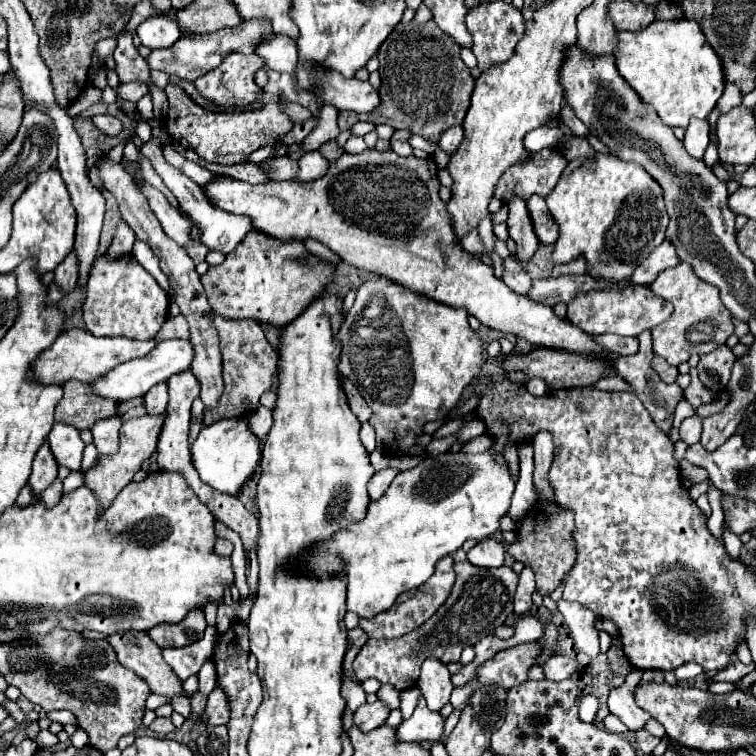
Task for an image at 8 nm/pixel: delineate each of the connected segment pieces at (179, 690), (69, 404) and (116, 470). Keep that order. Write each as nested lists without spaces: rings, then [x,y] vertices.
[[[121,632],[107,638],[107,642],[115,648],[119,662],[135,670],[149,686],[153,694],[161,694],[167,700],[175,696],[187,696],[183,690],[183,682],[171,670],[169,664],[161,658],[161,648],[149,638],[149,634],[141,632]]]
[[[65,382],[63,398],[55,408],[55,422],[77,426],[79,430],[91,428],[101,418],[113,418],[117,414],[117,402],[97,398],[85,382]]]
[[[147,414],[141,418],[131,418],[131,420],[123,422],[121,434],[119,434],[119,452],[115,452],[113,456],[99,456],[97,466],[83,472],[83,486],[87,486],[95,494],[95,498],[101,502],[103,510],[109,508],[111,502],[117,498],[119,490],[125,488],[133,480],[133,474],[141,468],[141,462],[155,452],[161,426],[163,426],[163,416],[151,418]]]

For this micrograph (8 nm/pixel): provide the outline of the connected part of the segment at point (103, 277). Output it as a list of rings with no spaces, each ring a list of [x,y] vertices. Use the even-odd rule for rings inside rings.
[[[127,254],[115,260],[101,256],[91,268],[82,310],[86,329],[97,337],[151,340],[167,320],[169,296],[135,256]]]

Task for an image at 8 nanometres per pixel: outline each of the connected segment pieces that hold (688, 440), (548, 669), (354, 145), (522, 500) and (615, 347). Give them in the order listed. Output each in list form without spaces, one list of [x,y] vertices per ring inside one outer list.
[[[693,416],[693,418],[685,418],[685,420],[681,422],[679,430],[681,430],[681,440],[683,440],[685,444],[695,444],[695,442],[699,442],[701,420],[699,420],[697,416]]]
[[[553,656],[549,658],[545,664],[543,664],[543,670],[545,670],[545,676],[549,680],[565,680],[569,678],[573,672],[577,672],[577,666],[579,662],[575,658],[567,658],[567,656]]]
[[[351,134],[349,140],[347,140],[347,144],[345,144],[345,152],[349,152],[349,154],[359,154],[359,152],[363,152],[363,150],[365,150],[365,140],[363,140],[363,136]]]
[[[521,444],[519,458],[521,458],[521,474],[513,494],[511,508],[507,512],[515,522],[521,520],[523,514],[527,514],[527,510],[537,502],[537,496],[533,492],[533,444]]]
[[[605,336],[605,338],[595,338],[601,346],[607,350],[613,350],[619,356],[629,356],[638,351],[639,342],[637,338],[621,338],[621,336]]]

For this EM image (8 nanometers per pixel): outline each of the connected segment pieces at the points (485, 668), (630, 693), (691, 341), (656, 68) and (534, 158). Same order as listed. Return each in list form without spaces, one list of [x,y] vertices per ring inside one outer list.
[[[523,642],[513,648],[507,648],[499,652],[493,660],[485,662],[477,670],[477,678],[473,678],[469,684],[455,688],[451,694],[451,704],[453,708],[465,706],[465,698],[477,690],[477,686],[489,686],[489,684],[499,684],[505,688],[519,686],[527,682],[527,672],[531,666],[537,664],[537,658],[541,656],[541,642]]]
[[[634,668],[620,687],[610,691],[607,701],[609,712],[617,714],[623,720],[623,724],[633,732],[641,730],[651,718],[651,714],[637,706],[634,698],[635,685],[639,683],[642,674],[642,670]]]
[[[681,262],[681,266],[661,272],[657,280],[651,284],[651,290],[675,306],[671,318],[651,330],[653,352],[665,358],[671,366],[679,366],[681,362],[687,362],[691,354],[713,352],[715,348],[723,346],[725,340],[733,334],[733,318],[731,312],[723,306],[719,298],[719,290],[703,280],[697,280],[689,264]]]
[[[655,20],[639,32],[617,32],[617,70],[625,82],[651,104],[667,126],[687,128],[689,118],[707,118],[725,88],[725,76],[717,52],[705,42],[693,20]]]
[[[549,146],[539,152],[527,152],[525,162],[517,162],[501,174],[495,186],[495,198],[501,202],[515,196],[527,200],[533,194],[545,198],[557,186],[567,164],[569,160],[557,146]]]

